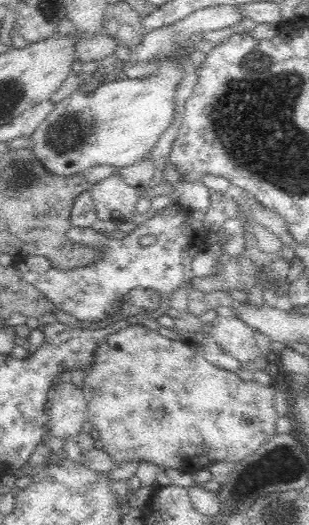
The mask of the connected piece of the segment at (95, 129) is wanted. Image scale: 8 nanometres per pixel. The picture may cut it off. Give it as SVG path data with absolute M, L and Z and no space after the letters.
M189 47L182 49L182 58L173 57L169 51L157 55L157 69L145 79L119 79L111 81L109 72L103 67L87 78L79 91L60 101L47 119L32 133L33 146L30 147L37 160L55 175L71 176L83 174L94 165L113 165L116 168L130 167L141 161L152 159L153 148L161 135L175 121L175 92L183 81L185 61L189 61Z

